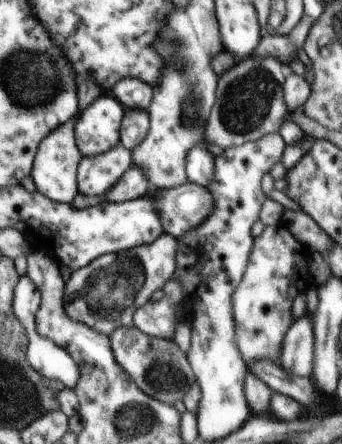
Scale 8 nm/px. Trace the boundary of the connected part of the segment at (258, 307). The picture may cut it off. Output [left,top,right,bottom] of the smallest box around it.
[232,222,314,365]

